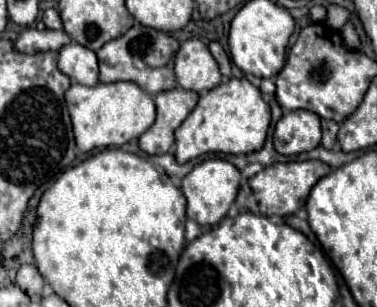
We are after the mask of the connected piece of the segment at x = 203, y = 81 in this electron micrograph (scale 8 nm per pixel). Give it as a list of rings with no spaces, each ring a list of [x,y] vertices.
[[[198,38],[186,40],[176,52],[176,82],[198,94],[212,90],[220,84],[222,76],[218,70],[218,62],[212,58],[206,44]]]

